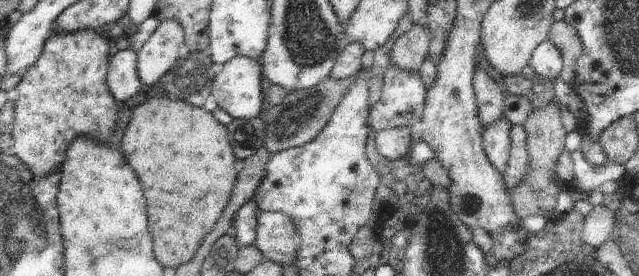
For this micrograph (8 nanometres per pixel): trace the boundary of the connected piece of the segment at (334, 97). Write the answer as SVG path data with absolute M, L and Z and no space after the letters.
M359 72L339 81L328 76L323 81L319 81L313 89L288 93L279 105L273 106L262 116L265 125L264 147L273 155L282 150L306 145L315 139L331 119L335 107L345 97L357 75Z

